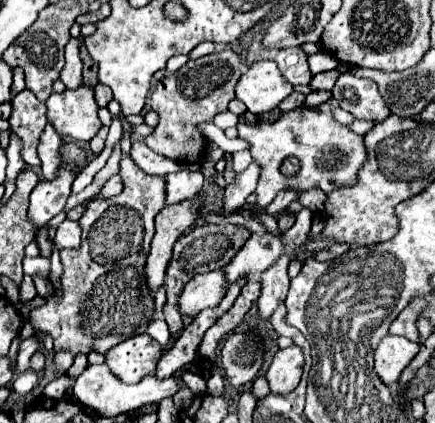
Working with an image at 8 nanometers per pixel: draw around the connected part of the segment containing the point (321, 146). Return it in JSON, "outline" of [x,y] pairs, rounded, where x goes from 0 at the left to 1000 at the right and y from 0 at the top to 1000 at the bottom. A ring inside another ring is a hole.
{"outline":[[[743,241],[720,255],[692,251],[669,265],[655,265],[628,293],[614,293],[614,288],[595,288],[595,293],[549,288],[545,293],[549,326],[572,336],[572,359],[582,378],[600,392],[600,416],[595,416],[595,435],[586,449],[591,482],[600,492],[614,492],[646,449],[683,444],[683,454],[697,459],[715,444],[733,444],[747,459],[756,459],[775,444],[821,435],[825,402],[844,383],[844,369],[848,369],[844,345],[834,336],[834,322],[779,293],[766,279],[761,260],[766,260],[761,241]],[[660,369],[683,369],[692,383],[692,402],[674,421],[660,421],[641,407],[641,392],[651,374]]]}

